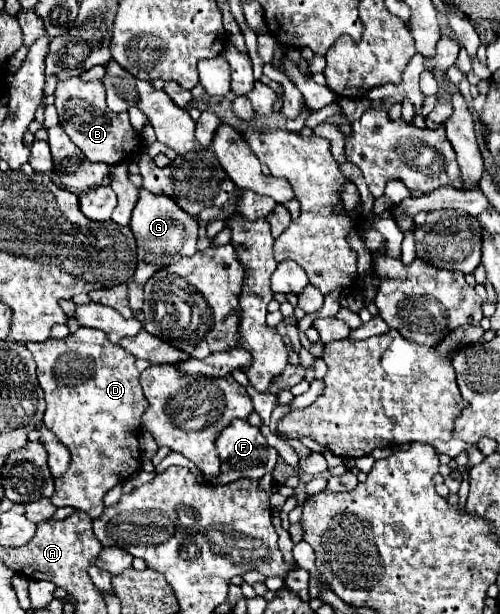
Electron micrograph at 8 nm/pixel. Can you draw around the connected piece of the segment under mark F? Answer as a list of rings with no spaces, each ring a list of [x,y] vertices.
[[[235,420],[223,434],[217,438],[217,450],[221,458],[221,476],[219,482],[235,482],[239,478],[253,478],[259,480],[275,468],[277,450],[271,448],[257,426],[251,426],[247,420]]]

